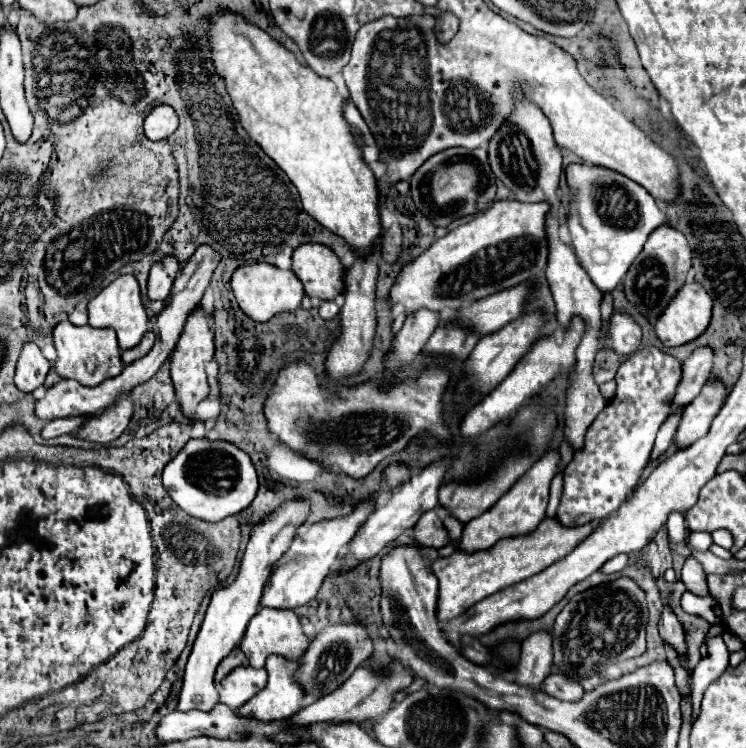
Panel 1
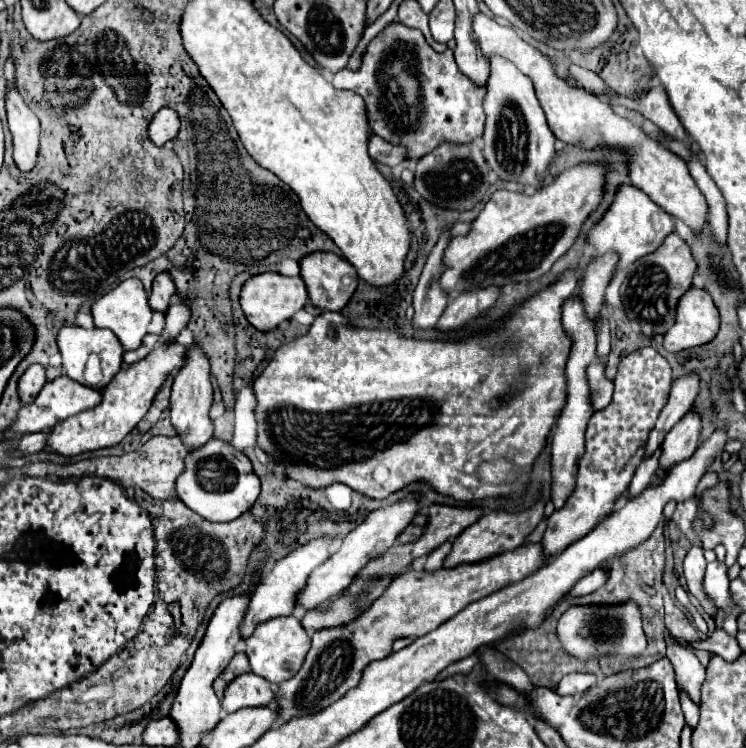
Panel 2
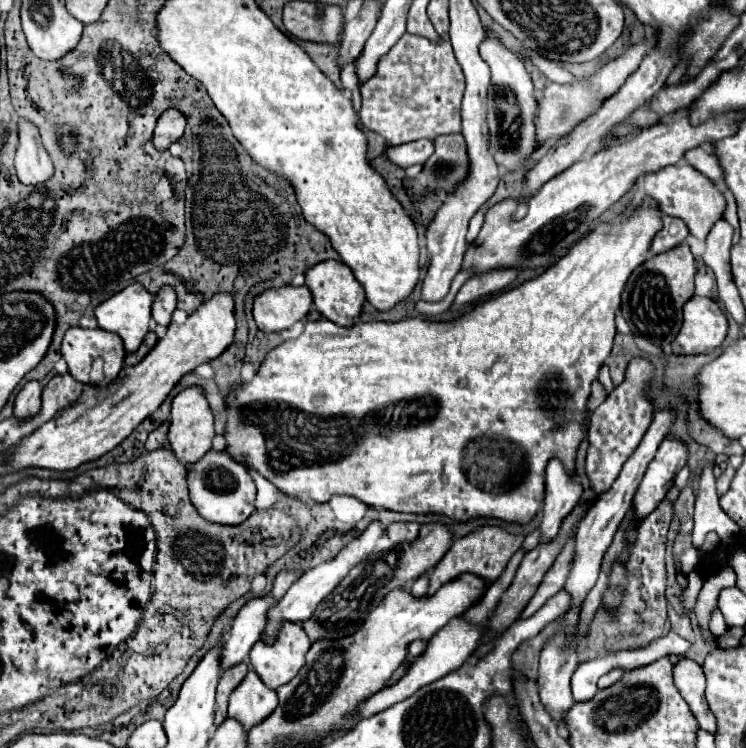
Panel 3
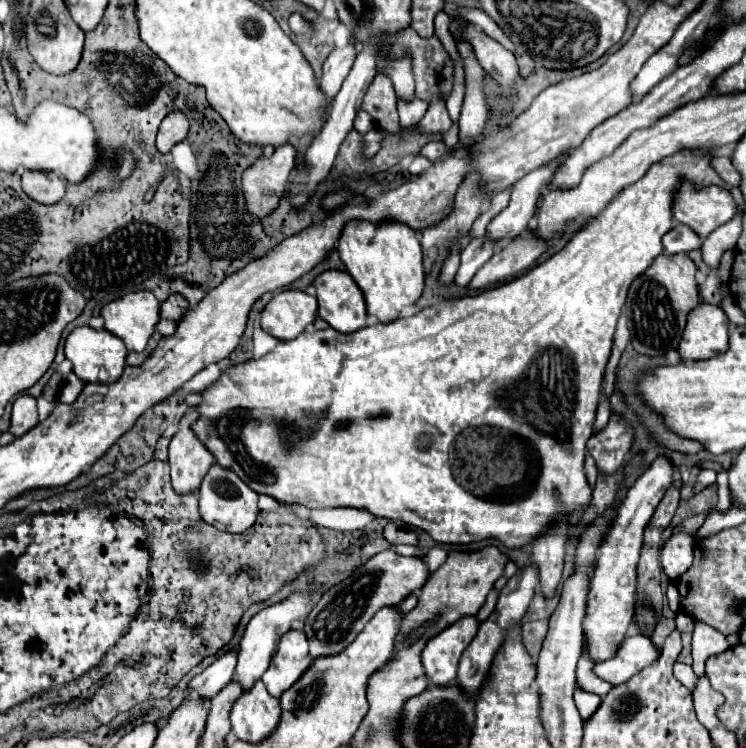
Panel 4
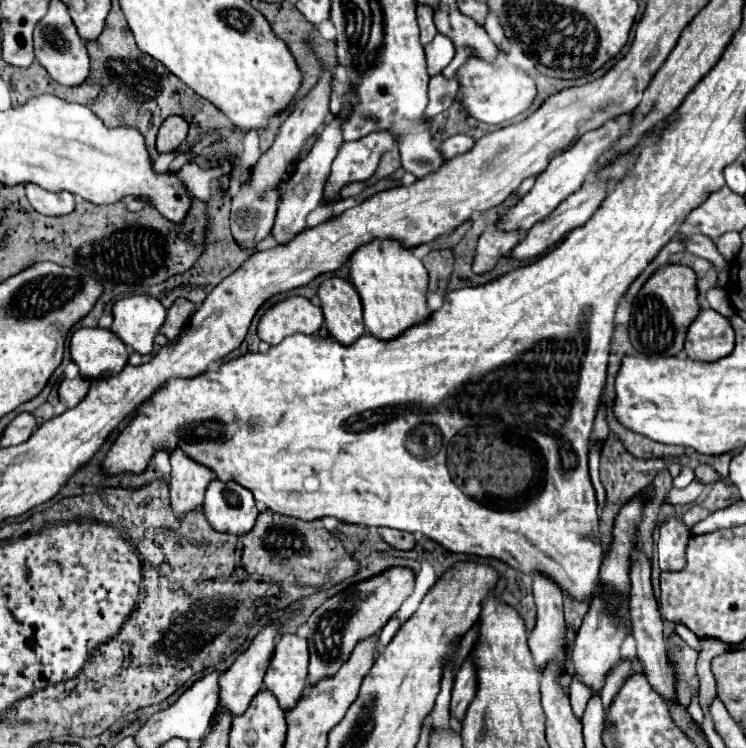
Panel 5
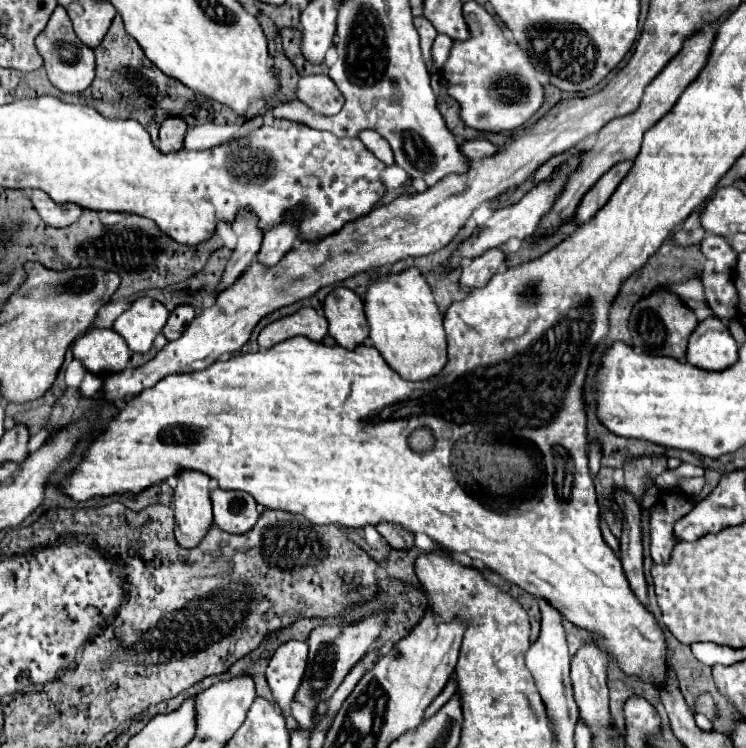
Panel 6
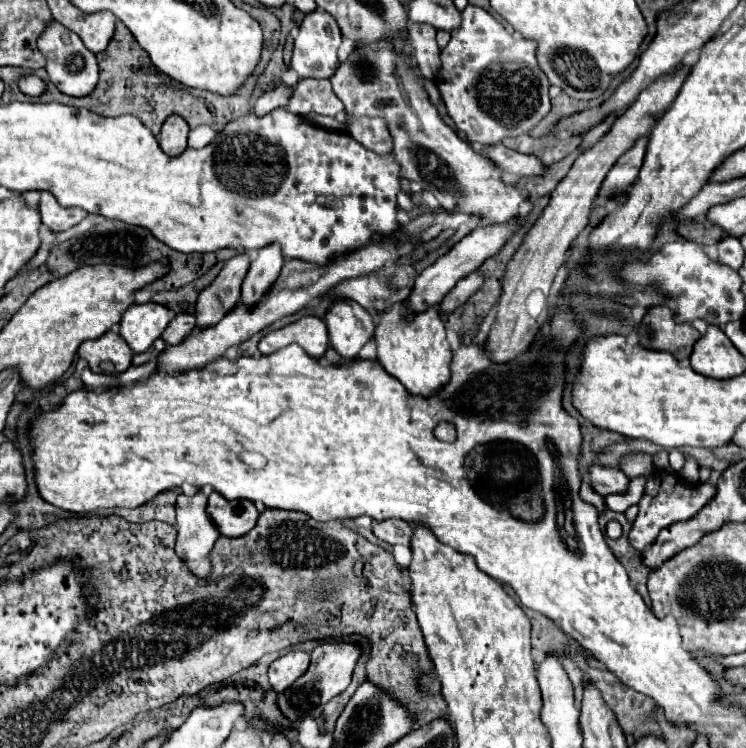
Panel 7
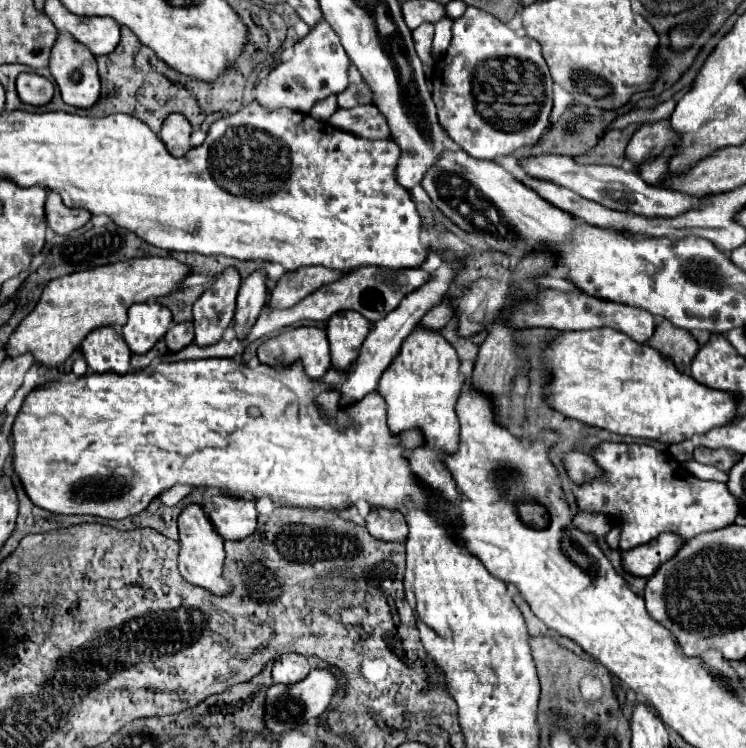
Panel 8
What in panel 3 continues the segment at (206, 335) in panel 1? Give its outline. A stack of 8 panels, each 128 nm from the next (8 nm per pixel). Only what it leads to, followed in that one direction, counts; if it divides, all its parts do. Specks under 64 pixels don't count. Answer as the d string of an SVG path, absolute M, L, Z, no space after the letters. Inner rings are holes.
M190 386L190 388L182 390L178 396L174 396L168 440L170 440L172 452L178 456L180 462L192 464L192 462L200 460L212 448L214 434L216 434L214 432L214 418L212 418L208 400L206 400L204 392L198 386Z

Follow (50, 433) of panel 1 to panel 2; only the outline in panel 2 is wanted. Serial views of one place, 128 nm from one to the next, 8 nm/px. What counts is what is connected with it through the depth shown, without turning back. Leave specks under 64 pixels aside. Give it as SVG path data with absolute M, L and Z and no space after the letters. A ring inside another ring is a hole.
M32 432L32 434L24 434L20 444L18 444L18 452L16 454L32 454L32 452L40 452L44 448L44 440L48 440L48 432Z

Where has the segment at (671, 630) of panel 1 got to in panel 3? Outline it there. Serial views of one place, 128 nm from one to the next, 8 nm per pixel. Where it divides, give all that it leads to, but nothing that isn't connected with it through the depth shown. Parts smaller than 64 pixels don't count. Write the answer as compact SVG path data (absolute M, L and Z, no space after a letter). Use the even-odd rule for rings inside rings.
M680 656L676 666L674 666L674 684L678 688L678 692L684 696L684 700L688 702L692 714L696 716L700 728L708 730L708 732L716 732L716 722L714 716L706 704L704 698L704 672L702 666L696 664L690 658Z

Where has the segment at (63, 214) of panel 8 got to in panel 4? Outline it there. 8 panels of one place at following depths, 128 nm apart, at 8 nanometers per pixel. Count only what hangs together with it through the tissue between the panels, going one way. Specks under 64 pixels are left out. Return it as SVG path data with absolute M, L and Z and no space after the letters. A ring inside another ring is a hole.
M22 172L22 190L42 204L58 202L64 192L64 180L56 172Z

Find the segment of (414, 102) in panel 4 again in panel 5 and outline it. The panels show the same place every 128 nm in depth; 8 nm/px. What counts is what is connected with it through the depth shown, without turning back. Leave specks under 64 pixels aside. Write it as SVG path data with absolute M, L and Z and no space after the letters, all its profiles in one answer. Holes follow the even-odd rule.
M442 74L432 76L430 78L430 86L428 86L428 106L426 106L426 116L434 118L436 114L444 112L452 100L458 94L458 80L448 80ZM372 132L360 140L344 142L338 156L334 158L332 172L324 188L324 198L338 200L342 186L368 180L374 174L380 156L388 152L394 142L396 138L392 132Z

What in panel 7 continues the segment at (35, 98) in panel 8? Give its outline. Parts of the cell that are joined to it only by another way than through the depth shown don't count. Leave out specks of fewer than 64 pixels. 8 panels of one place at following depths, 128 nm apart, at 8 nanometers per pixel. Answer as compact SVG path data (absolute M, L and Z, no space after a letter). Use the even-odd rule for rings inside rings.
M34 74L22 76L18 84L20 84L20 90L22 90L26 96L40 96L40 94L46 90L44 82L42 82L38 76L34 76Z

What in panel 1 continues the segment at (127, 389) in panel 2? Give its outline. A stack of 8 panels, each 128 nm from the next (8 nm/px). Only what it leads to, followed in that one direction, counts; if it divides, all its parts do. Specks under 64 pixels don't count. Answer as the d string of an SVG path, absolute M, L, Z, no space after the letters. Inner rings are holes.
M122 396L110 408L106 408L102 414L98 414L90 422L86 422L76 434L86 440L108 444L110 440L118 438L124 432L130 416L132 416L132 402L126 396Z

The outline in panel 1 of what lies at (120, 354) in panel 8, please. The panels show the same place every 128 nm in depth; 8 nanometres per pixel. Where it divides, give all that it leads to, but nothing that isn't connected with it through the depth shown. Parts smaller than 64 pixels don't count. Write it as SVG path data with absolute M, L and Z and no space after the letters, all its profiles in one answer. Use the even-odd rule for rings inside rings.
M60 322L54 328L54 346L58 352L58 360L54 362L54 370L62 378L74 378L82 386L98 386L100 382L114 378L122 372L122 360L120 360L120 348L116 342L114 330L102 330L92 326L74 326L70 322ZM96 358L96 370L88 372L86 360Z

